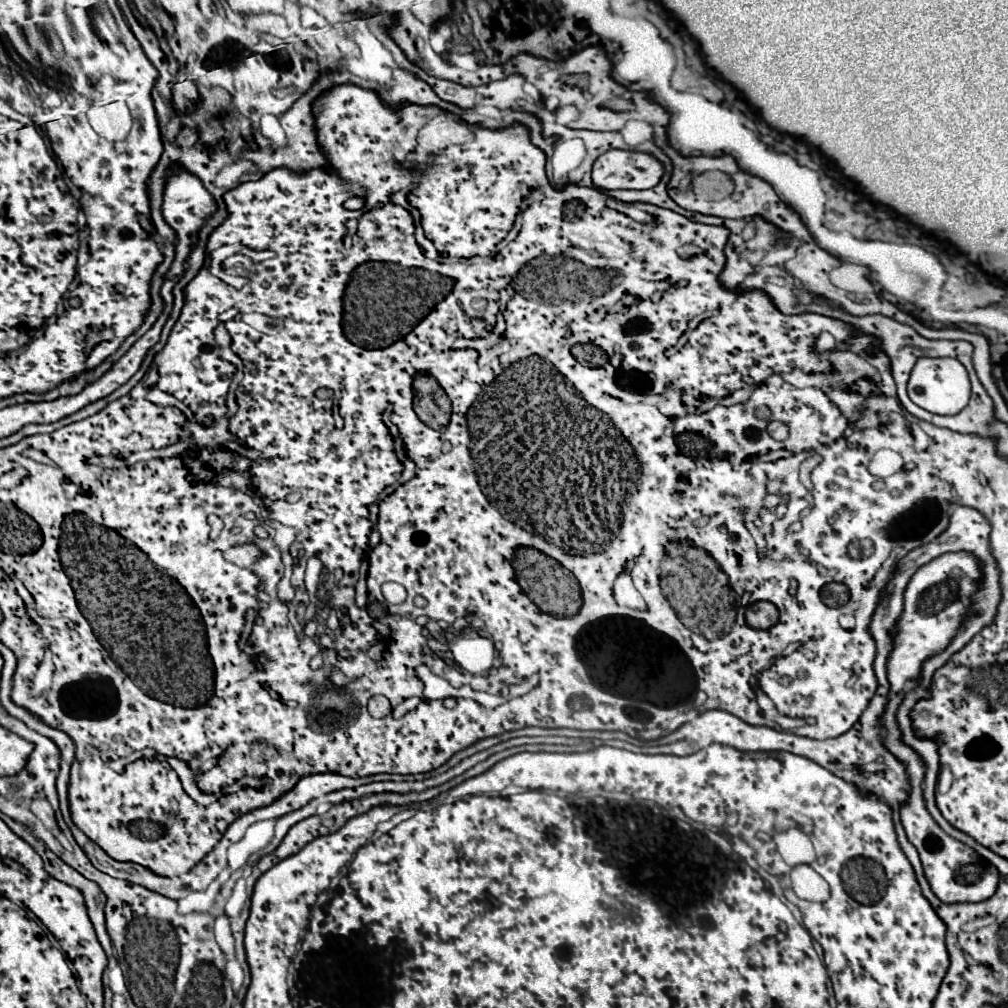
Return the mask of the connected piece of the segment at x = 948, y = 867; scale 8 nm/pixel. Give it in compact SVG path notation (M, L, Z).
M907 764L905 774L909 778L911 792L909 792L907 802L899 806L901 824L905 828L905 834L907 834L909 842L917 848L917 852L921 856L925 878L927 878L931 890L933 890L933 894L941 902L945 902L945 904L955 904L955 902L983 902L983 900L991 898L995 894L997 882L999 882L999 872L995 872L995 866L989 864L987 860L983 860L969 846L965 846L965 844L957 842L955 838L951 838L949 834L945 834L937 826L937 822L931 818L931 814L925 808L923 790L921 790L925 766L923 764Z

